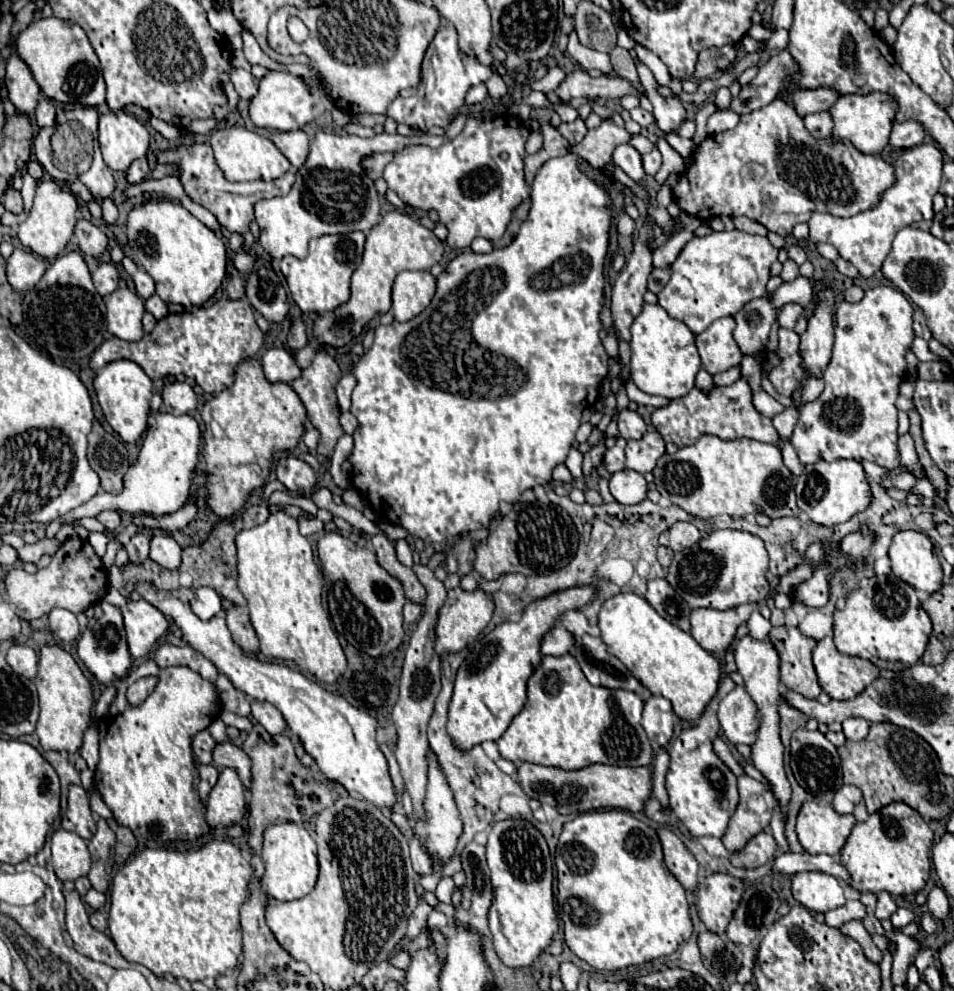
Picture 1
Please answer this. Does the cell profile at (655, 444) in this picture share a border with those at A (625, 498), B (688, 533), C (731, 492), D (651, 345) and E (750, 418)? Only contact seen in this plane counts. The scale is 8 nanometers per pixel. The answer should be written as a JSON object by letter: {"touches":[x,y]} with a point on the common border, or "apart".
{"A":{"touches":[634,470]},"B":"apart","C":{"touches":[657,461]},"D":"apart","E":{"touches":[659,434]}}

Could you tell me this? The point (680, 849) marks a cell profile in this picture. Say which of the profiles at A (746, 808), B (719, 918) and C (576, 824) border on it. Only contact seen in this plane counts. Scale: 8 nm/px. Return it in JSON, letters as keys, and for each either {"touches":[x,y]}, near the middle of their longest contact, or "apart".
{"A":"apart","B":{"touches":[698,883]},"C":{"touches":[665,863]}}

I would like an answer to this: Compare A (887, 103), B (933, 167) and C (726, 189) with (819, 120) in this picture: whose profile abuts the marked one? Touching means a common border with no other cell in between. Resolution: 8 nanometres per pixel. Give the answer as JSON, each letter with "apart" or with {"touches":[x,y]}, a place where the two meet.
{"A":{"touches":[832,121]},"B":"apart","C":{"touches":[810,134]}}

